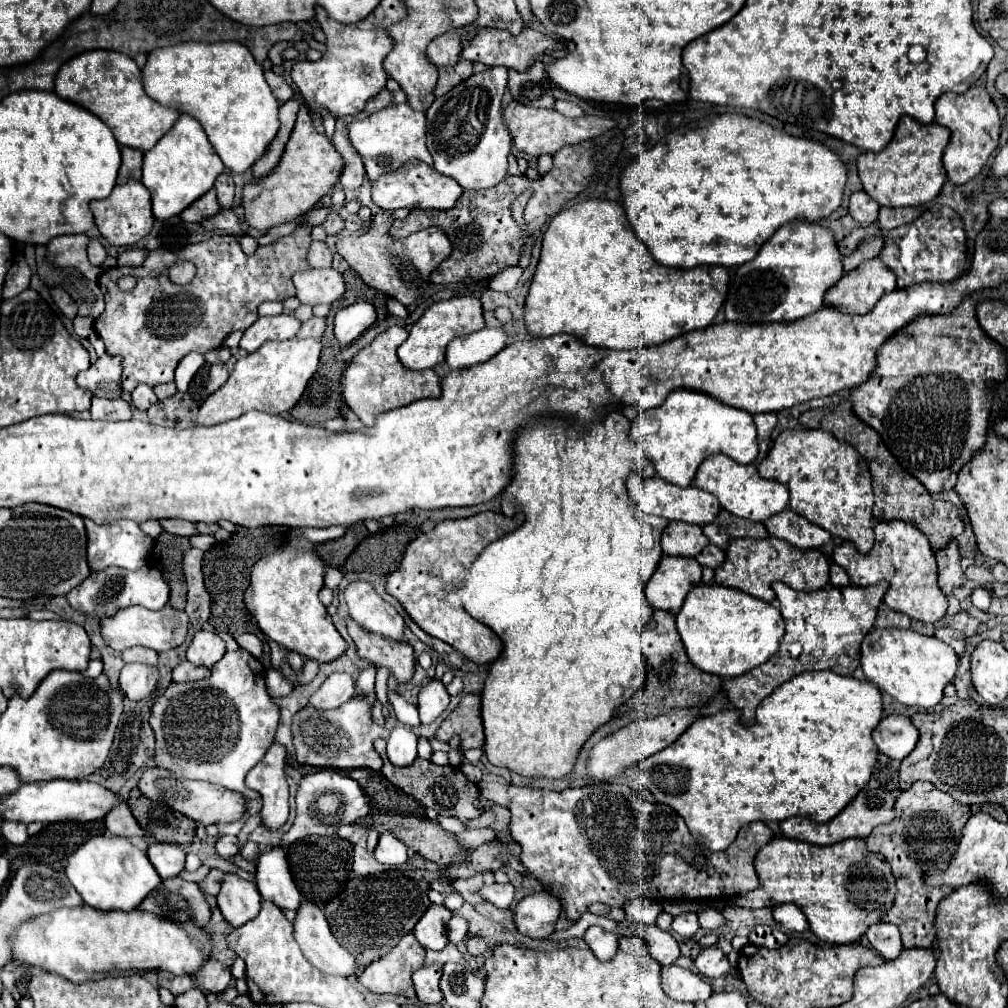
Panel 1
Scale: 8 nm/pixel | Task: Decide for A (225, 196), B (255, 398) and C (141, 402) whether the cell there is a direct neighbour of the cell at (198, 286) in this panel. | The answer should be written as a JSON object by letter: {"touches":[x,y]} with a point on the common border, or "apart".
{"A":"apart","B":"apart","C":{"touches":[141,383]}}

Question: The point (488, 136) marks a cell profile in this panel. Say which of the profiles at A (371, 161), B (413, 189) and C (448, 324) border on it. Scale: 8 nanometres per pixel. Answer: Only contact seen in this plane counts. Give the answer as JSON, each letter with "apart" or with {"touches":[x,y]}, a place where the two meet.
{"A":{"touches":[425,140]},"B":{"touches":[449,177]},"C":"apart"}

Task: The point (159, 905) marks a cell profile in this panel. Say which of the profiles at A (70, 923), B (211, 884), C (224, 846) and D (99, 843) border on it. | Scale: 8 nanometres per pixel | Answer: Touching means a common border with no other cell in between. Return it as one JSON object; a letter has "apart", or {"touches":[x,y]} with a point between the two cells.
{"A":{"touches":[171,920]},"B":{"touches":[201,890]},"C":"apart","D":{"touches":[148,893]}}

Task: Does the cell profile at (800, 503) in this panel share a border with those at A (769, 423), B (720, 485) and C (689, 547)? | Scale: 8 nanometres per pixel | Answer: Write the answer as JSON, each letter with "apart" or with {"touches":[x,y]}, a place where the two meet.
{"A":{"touches":[769,446]},"B":{"touches":[777,481]},"C":"apart"}

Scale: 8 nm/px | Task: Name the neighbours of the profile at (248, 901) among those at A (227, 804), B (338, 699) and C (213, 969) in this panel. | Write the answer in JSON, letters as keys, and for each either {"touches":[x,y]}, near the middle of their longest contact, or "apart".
{"A":"apart","B":"apart","C":"apart"}

